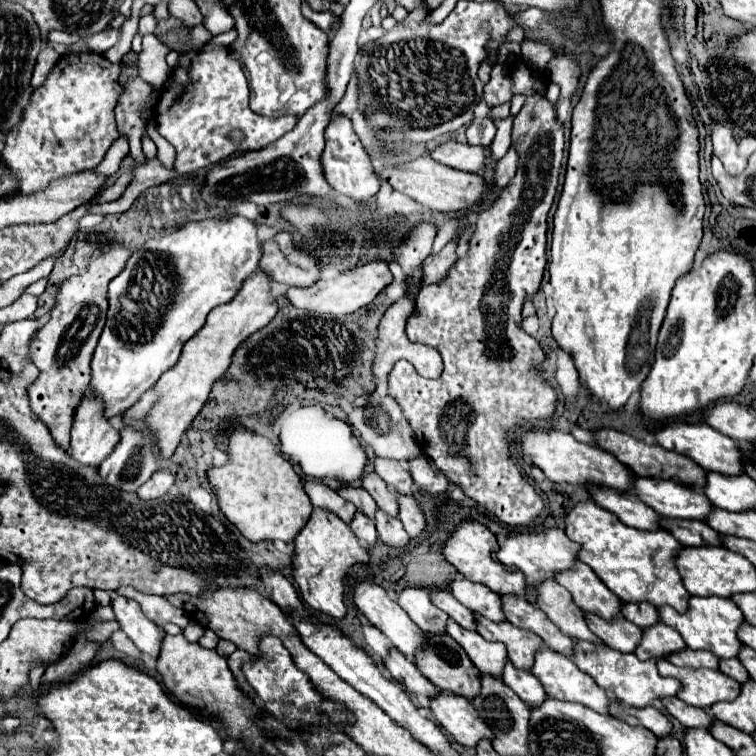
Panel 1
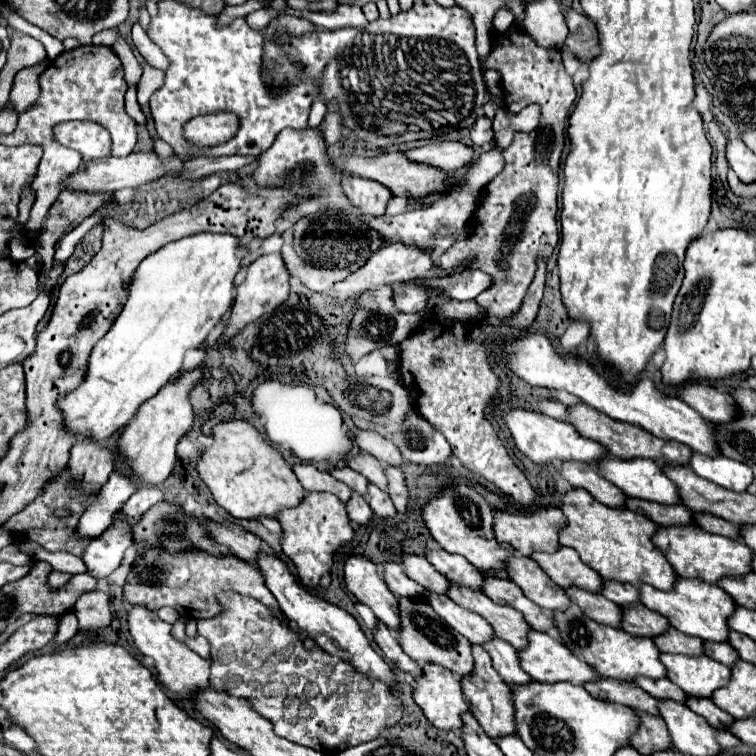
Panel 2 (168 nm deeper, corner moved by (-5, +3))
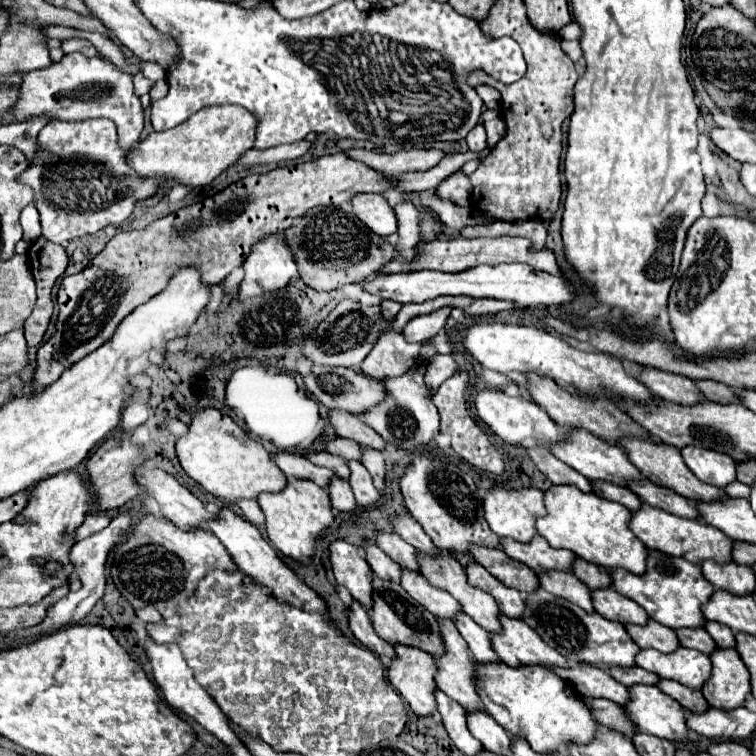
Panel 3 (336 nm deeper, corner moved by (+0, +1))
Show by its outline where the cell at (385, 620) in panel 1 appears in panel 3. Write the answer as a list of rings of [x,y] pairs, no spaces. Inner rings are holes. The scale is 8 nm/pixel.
[[[337,540],[329,546],[333,574],[339,586],[345,586],[351,596],[363,604],[367,610],[373,606],[373,570],[357,550],[343,540]]]

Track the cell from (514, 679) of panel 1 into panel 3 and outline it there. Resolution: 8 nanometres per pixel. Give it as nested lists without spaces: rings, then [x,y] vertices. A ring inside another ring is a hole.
[[[459,614],[457,616],[457,622],[455,622],[457,630],[461,632],[461,636],[467,640],[469,644],[469,650],[473,654],[473,658],[479,662],[479,664],[499,664],[499,656],[497,652],[493,650],[493,644],[489,642],[489,632],[481,626],[477,626],[467,614]]]

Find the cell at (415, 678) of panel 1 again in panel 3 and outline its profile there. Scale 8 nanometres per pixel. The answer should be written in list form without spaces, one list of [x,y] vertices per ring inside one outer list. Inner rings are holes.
[[[353,602],[351,606],[351,612],[349,612],[349,626],[355,634],[355,638],[365,646],[369,648],[371,652],[379,654],[379,656],[387,656],[387,658],[395,658],[395,648],[391,644],[387,644],[385,640],[381,640],[369,620],[369,614],[367,610],[359,604],[359,602]]]

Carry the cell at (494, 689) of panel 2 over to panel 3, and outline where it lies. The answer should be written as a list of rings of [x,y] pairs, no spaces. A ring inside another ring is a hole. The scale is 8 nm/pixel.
[[[439,618],[439,622],[441,634],[445,634],[447,654],[435,660],[437,688],[443,690],[455,702],[459,702],[467,712],[483,712],[481,698],[475,686],[475,660],[469,652],[469,646],[461,638],[453,622],[445,618]]]

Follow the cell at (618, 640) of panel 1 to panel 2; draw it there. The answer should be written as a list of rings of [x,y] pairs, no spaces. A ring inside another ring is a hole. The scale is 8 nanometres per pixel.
[[[566,588],[564,590],[572,602],[576,602],[582,612],[586,616],[590,616],[592,620],[612,626],[612,628],[620,628],[620,620],[622,620],[622,612],[618,608],[618,604],[610,602],[608,598],[604,598],[602,594],[594,594],[594,592],[586,592],[582,588]]]

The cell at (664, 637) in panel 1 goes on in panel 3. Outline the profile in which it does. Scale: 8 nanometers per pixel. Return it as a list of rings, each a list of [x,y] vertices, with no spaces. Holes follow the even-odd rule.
[[[605,588],[605,590],[595,590],[593,592],[593,606],[599,614],[603,614],[603,618],[613,620],[613,622],[621,622],[621,624],[639,624],[645,626],[649,620],[649,614],[645,614],[645,610],[641,610],[633,600],[625,598],[623,594],[617,594],[613,588]]]

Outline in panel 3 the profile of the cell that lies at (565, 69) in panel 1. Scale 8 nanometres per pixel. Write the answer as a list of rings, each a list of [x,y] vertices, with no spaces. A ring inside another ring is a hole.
[[[571,22],[559,30],[559,38],[563,40],[579,40],[581,38],[581,26],[577,22]]]

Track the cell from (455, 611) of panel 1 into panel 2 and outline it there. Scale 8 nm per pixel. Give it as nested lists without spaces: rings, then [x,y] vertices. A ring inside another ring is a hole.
[[[408,554],[408,556],[402,558],[400,564],[402,564],[404,572],[406,572],[412,580],[416,580],[418,584],[422,584],[426,590],[446,594],[446,590],[448,590],[448,580],[446,580],[424,556]]]

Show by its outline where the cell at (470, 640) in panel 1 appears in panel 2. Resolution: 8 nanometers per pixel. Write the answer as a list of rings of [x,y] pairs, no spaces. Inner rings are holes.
[[[426,592],[426,602],[472,644],[482,644],[494,636],[492,626],[482,616],[454,604],[448,596],[434,596],[434,592]]]

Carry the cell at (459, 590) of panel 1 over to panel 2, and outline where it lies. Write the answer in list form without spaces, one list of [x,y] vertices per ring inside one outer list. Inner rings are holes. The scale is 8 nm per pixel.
[[[426,548],[426,560],[440,572],[444,574],[450,582],[458,582],[470,588],[480,590],[482,588],[482,572],[478,572],[470,562],[466,562],[462,556],[454,556],[442,548]]]

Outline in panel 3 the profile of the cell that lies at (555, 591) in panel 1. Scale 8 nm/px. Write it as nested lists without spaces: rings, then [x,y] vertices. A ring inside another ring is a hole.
[[[471,546],[471,554],[475,562],[487,568],[497,580],[501,580],[509,588],[519,590],[523,596],[533,594],[539,588],[537,574],[533,574],[533,570],[529,570],[523,562],[509,558],[503,550]]]

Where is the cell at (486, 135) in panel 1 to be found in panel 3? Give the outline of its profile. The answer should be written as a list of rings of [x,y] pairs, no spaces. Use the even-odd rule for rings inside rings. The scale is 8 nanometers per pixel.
[[[479,122],[479,124],[467,134],[465,140],[467,140],[471,152],[481,152],[481,150],[485,150],[485,148],[487,148],[487,136],[485,136],[485,128],[483,128],[483,124]]]

